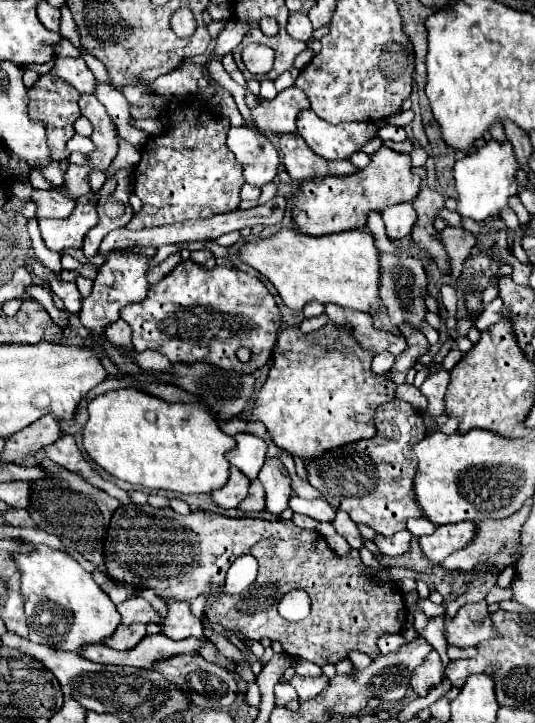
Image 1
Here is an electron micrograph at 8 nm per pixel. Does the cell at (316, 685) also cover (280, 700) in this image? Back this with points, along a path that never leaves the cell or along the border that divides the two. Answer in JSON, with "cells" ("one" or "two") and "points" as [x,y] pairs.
{"cells":"two","points":[[279,683],[291,684],[296,689],[299,699]]}

